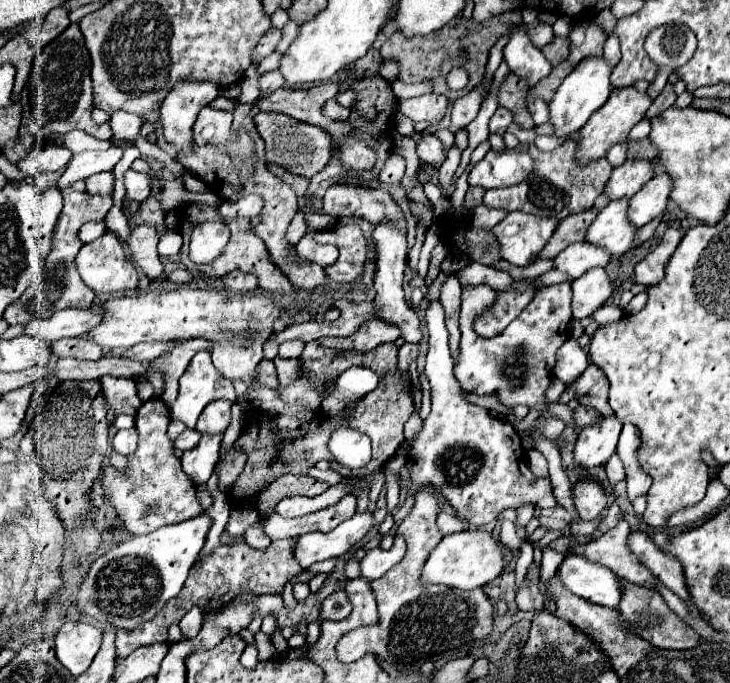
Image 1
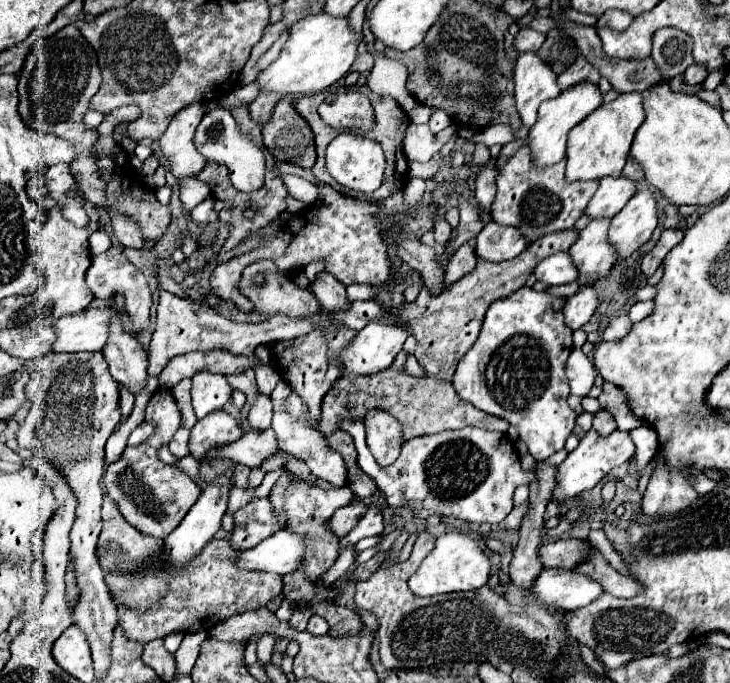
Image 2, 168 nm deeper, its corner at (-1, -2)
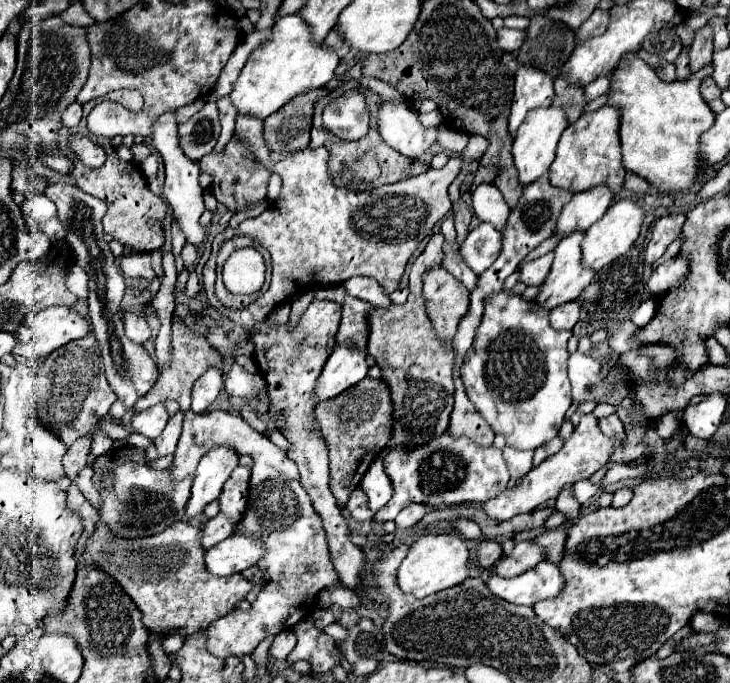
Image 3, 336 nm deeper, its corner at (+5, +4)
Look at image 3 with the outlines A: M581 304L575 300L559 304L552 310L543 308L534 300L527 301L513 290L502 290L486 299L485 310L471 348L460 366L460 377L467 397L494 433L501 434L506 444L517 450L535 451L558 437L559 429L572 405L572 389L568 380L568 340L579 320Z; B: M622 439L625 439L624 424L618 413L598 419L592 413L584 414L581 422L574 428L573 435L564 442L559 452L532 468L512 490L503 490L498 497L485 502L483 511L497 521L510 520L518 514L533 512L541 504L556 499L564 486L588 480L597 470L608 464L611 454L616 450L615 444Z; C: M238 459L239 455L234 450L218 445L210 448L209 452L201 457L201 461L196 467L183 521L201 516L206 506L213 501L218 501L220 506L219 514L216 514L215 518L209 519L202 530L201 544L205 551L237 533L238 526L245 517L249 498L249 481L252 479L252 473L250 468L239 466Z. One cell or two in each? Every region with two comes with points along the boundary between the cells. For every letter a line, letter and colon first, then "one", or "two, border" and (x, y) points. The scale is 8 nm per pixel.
A: two, border (550, 310), (549, 322), (553, 326), (571, 330)
B: two, border (598, 419), (597, 424), (602, 433), (609, 436), (618, 436), (621, 439)
C: two, border (237, 464), (223, 485), (218, 495), (218, 500)

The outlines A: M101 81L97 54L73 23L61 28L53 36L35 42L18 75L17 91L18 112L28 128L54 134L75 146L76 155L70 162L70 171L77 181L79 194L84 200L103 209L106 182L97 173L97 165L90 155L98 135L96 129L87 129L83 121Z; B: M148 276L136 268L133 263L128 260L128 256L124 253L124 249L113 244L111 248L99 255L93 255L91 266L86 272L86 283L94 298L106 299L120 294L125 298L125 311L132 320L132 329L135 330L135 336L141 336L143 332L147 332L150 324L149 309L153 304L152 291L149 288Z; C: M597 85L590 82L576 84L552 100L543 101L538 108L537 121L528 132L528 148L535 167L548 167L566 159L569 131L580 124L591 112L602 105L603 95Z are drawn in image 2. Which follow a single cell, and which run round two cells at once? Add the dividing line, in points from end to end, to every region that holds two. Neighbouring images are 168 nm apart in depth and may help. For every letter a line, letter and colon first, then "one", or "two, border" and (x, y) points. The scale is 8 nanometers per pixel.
A: one
B: one
C: one

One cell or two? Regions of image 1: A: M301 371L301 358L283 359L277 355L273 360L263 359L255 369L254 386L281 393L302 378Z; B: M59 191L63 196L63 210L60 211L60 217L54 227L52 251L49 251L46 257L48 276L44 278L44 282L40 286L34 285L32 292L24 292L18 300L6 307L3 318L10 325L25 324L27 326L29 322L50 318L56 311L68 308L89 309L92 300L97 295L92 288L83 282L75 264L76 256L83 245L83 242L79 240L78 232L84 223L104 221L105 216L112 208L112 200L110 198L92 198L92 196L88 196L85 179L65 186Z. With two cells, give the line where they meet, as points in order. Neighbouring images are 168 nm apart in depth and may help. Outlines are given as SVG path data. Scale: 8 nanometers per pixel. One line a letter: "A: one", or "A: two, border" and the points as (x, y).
A: two, border (273, 360), (276, 369), (276, 388)
B: one

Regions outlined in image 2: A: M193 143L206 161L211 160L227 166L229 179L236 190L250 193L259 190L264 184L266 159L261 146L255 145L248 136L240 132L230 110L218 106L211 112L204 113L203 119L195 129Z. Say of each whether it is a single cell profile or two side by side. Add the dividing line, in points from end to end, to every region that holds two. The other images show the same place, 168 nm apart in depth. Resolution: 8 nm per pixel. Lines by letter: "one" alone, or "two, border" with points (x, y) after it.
A: one

